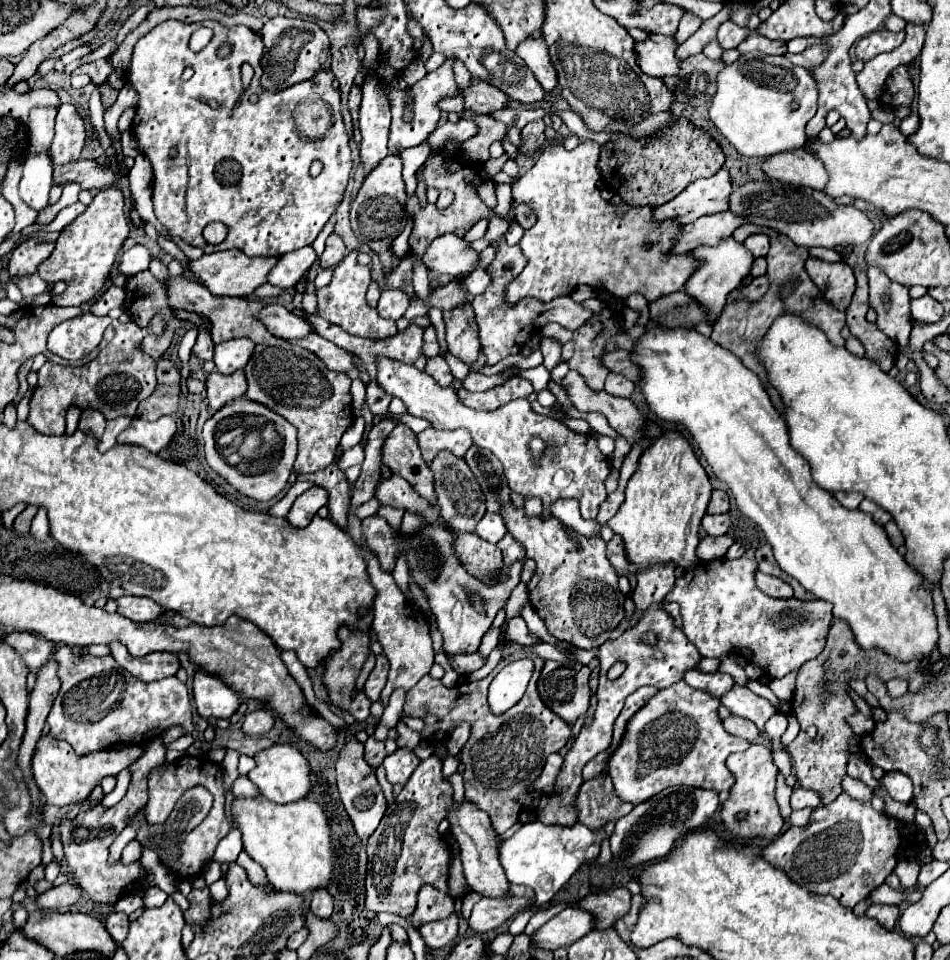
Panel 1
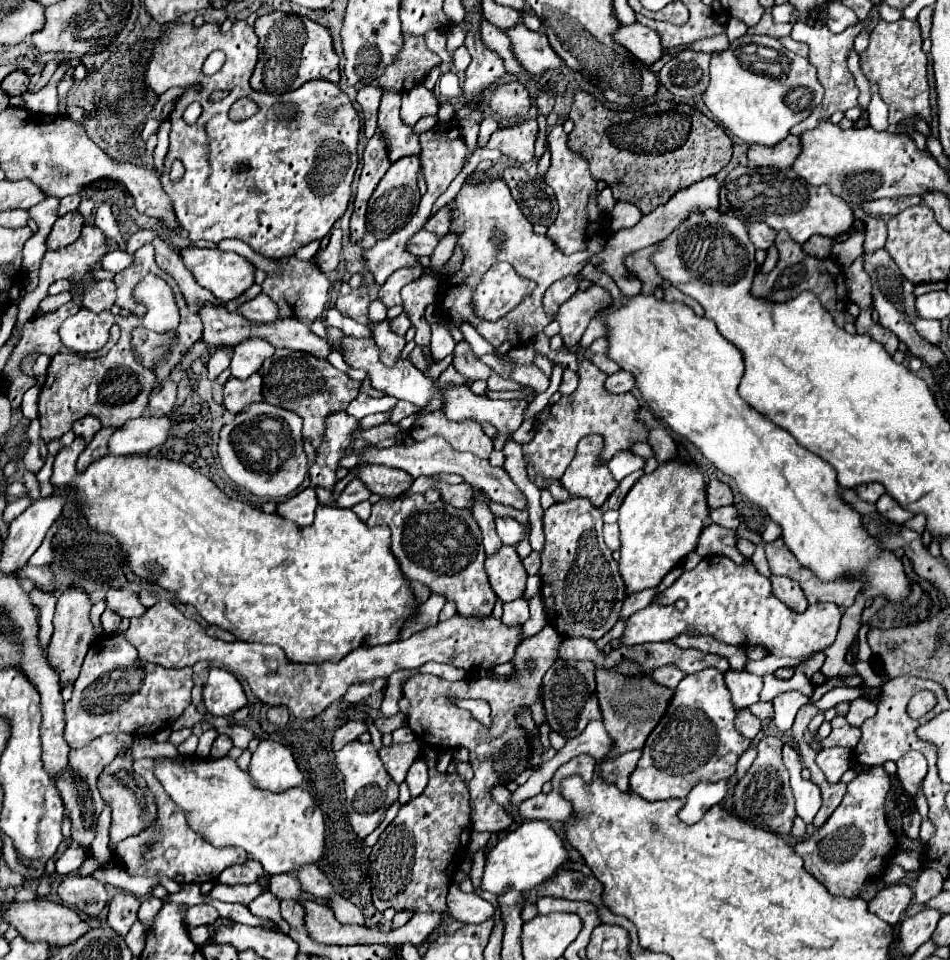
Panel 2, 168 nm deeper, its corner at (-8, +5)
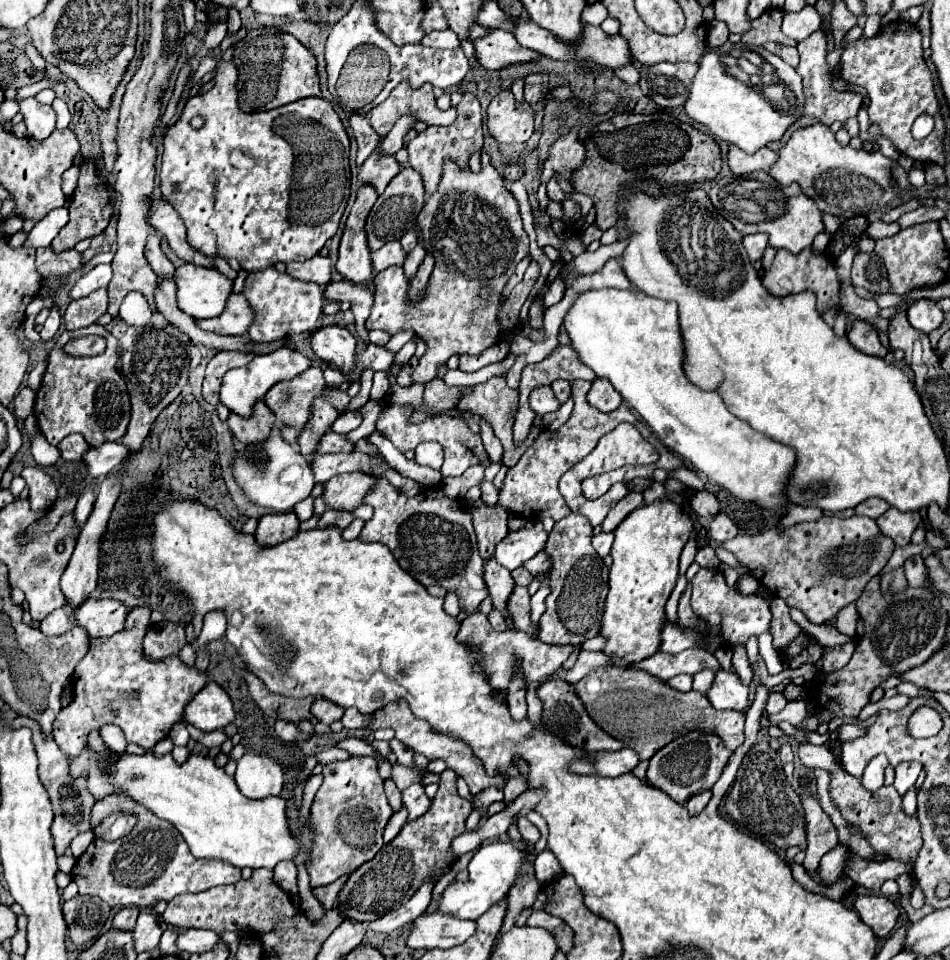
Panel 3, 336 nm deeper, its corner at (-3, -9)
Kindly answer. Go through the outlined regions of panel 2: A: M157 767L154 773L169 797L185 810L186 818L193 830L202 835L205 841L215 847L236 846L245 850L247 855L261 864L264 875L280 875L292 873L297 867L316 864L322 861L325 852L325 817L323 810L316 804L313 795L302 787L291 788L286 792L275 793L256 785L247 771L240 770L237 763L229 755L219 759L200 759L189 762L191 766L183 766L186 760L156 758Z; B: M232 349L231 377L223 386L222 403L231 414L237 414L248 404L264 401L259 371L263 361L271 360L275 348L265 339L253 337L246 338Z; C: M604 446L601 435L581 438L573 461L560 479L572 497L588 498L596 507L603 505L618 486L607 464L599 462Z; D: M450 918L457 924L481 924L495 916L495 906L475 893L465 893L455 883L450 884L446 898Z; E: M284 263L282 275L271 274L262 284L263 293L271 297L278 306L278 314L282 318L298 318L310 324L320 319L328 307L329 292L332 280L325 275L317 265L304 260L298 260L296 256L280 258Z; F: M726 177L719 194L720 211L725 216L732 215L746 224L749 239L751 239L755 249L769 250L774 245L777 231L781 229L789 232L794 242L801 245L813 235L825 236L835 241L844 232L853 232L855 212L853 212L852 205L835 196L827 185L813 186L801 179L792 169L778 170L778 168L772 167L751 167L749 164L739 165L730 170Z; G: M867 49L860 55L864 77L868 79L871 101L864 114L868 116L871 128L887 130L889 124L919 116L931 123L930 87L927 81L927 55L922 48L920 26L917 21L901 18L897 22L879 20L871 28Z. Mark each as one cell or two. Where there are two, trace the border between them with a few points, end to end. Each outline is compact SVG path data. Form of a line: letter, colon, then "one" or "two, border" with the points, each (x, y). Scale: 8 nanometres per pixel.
A: one
B: two, border (258, 372), (251, 373), (244, 380), (233, 375), (231, 376)
C: one
D: one
E: one
F: two, border (747, 226), (752, 221), (762, 220), (776, 231)
G: two, border (868, 81), (873, 80), (875, 82), (878, 87), (878, 94), (887, 106), (888, 124)

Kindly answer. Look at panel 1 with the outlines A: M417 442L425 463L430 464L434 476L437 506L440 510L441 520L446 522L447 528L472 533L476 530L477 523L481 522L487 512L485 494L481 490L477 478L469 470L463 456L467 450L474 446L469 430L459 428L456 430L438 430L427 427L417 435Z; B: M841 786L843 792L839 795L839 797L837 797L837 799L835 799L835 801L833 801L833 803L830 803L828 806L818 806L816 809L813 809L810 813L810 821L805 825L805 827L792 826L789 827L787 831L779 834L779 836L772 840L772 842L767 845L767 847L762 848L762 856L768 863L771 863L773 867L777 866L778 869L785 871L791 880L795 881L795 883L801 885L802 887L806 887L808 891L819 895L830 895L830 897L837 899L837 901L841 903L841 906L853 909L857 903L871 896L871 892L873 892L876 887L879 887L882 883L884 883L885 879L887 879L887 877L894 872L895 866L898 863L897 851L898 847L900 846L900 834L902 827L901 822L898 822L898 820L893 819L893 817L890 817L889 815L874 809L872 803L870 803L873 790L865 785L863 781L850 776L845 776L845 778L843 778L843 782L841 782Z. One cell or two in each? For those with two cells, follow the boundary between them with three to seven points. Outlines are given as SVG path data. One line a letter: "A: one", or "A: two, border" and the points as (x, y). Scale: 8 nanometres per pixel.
A: two, border (462, 458), (448, 450), (441, 450), (431, 460), (430, 464)
B: two, border (843, 792), (858, 800), (869, 801)

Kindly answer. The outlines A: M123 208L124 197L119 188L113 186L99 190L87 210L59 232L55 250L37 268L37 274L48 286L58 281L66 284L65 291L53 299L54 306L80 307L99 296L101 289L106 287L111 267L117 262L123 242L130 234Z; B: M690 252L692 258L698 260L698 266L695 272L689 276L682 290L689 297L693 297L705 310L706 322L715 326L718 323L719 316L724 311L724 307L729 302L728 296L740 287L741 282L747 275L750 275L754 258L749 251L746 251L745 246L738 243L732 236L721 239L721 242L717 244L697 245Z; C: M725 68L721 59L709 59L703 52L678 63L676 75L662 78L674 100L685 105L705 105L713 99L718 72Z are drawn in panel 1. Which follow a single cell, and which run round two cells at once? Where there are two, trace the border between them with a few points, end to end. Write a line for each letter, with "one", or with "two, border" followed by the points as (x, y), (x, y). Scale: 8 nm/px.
A: one
B: one
C: one

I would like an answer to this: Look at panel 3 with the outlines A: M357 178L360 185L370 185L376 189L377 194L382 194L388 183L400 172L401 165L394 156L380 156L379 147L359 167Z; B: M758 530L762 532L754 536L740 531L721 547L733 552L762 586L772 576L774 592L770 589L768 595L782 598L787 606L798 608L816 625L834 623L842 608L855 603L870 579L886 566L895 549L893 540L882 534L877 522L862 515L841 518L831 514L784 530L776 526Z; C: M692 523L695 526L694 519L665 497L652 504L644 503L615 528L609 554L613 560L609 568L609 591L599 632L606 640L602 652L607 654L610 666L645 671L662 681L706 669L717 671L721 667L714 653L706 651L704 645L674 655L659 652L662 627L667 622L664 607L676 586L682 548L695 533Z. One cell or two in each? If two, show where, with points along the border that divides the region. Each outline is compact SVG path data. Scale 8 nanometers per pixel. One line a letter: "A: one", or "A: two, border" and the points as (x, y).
A: one
B: one
C: two, border (658, 651), (643, 659), (629, 667)

